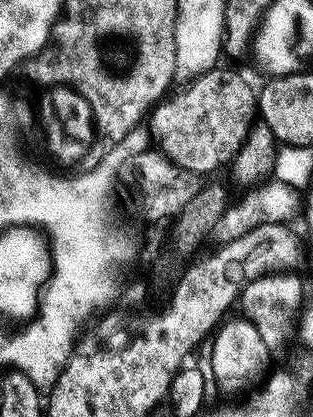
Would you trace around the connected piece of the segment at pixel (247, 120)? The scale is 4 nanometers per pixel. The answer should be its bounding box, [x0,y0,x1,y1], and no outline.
[152,66,259,174]

